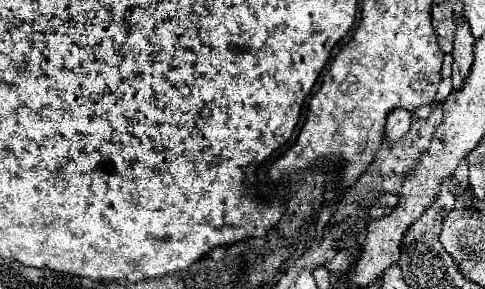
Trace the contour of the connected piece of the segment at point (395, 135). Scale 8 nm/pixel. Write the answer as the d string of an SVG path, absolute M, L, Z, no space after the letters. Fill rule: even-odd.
M406 109L392 111L388 115L388 121L386 121L386 141L388 141L388 145L398 143L404 137L404 133L410 129L410 123L412 123L410 111L406 111Z

